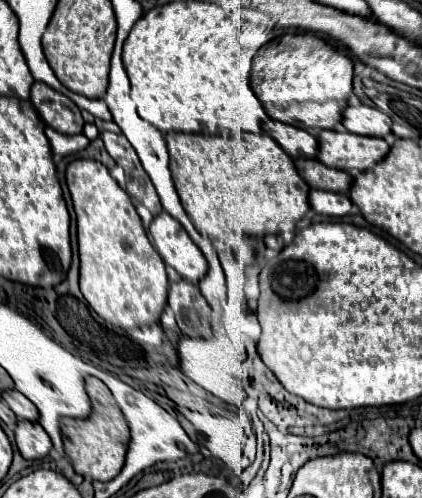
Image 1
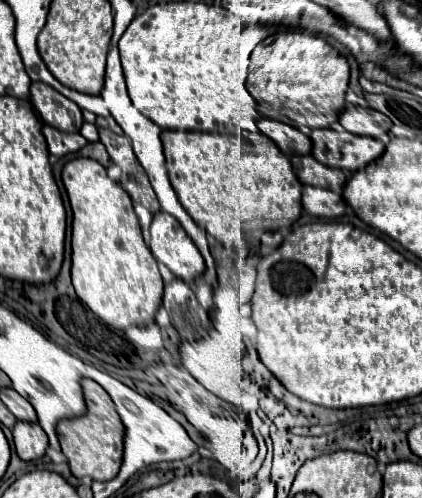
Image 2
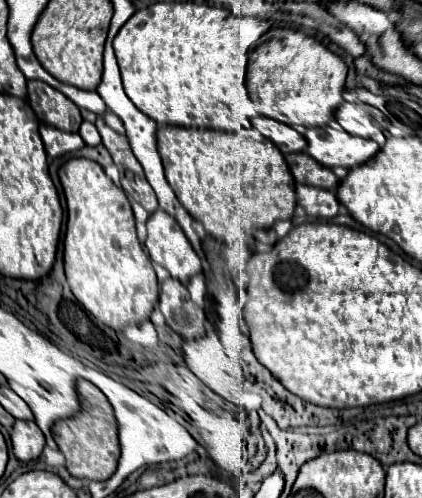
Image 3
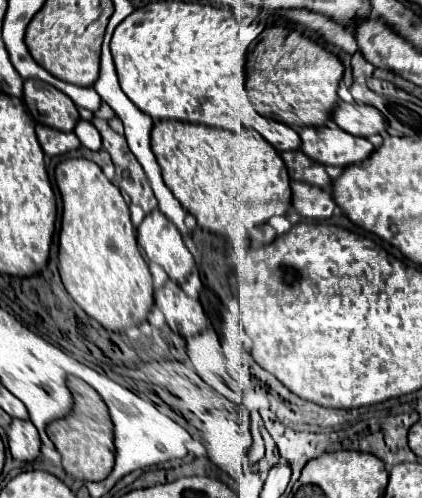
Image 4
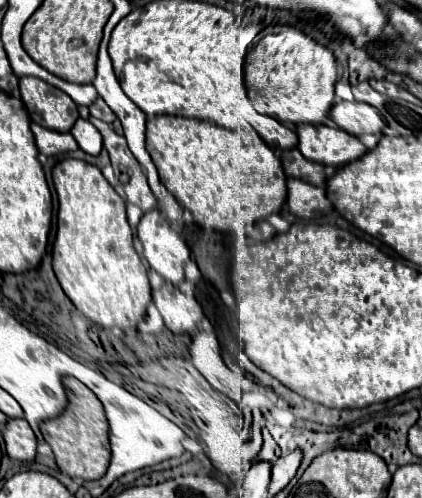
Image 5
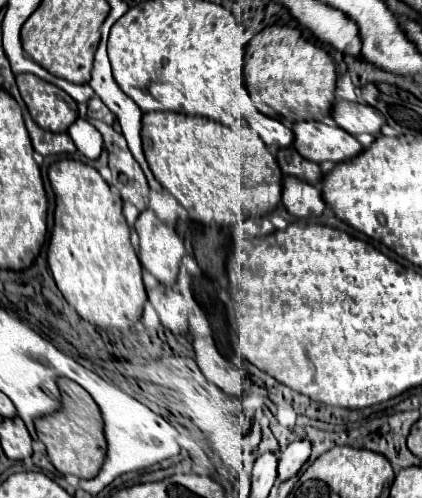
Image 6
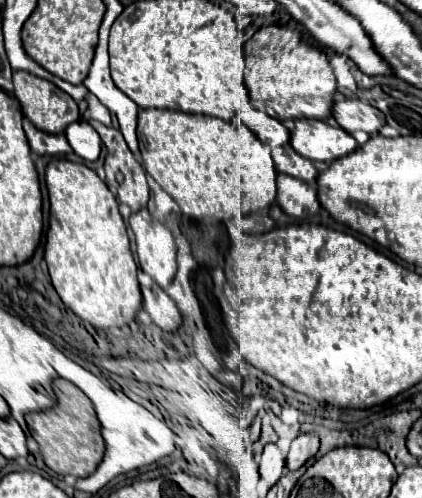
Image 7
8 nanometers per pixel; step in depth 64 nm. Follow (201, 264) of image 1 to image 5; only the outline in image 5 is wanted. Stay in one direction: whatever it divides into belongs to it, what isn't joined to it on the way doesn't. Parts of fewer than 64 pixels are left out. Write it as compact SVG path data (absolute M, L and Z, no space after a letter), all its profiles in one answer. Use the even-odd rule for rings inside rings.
M156 208L142 216L136 232L144 246L146 262L178 286L184 278L186 262L190 262L190 250L182 236Z

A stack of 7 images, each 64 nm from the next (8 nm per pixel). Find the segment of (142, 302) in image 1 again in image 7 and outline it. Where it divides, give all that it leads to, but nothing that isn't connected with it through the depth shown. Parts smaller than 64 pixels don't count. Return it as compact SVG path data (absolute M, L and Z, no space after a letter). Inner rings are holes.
M52 160L46 168L46 184L50 194L50 226L46 234L44 258L48 262L50 280L60 294L62 302L82 320L90 322L94 328L112 328L128 326L134 322L136 312L142 308L140 284L138 284L138 266L134 262L126 222L118 212L118 200L108 190L108 186L98 178L94 170L84 164L70 160Z

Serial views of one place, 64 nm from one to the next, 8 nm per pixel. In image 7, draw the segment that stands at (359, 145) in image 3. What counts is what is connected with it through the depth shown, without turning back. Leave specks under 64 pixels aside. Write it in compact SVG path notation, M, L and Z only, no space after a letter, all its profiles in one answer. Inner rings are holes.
M296 120L292 138L292 148L308 158L308 160L322 160L332 162L340 156L348 156L358 148L358 142L340 126L330 126L322 120Z

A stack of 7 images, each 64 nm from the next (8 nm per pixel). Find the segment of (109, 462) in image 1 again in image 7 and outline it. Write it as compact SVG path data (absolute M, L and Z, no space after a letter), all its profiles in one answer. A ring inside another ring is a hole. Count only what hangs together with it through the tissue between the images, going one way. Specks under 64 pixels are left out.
M56 378L52 382L58 402L46 412L34 412L26 416L34 440L40 444L44 462L58 474L74 474L76 478L86 478L96 472L104 458L104 440L100 434L100 420L88 396L72 382Z

